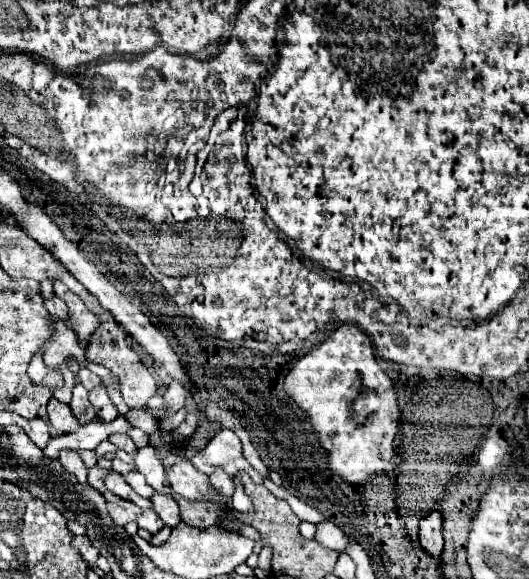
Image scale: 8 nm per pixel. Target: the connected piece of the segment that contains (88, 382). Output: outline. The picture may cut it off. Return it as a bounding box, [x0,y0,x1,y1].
[78,368,100,390]

